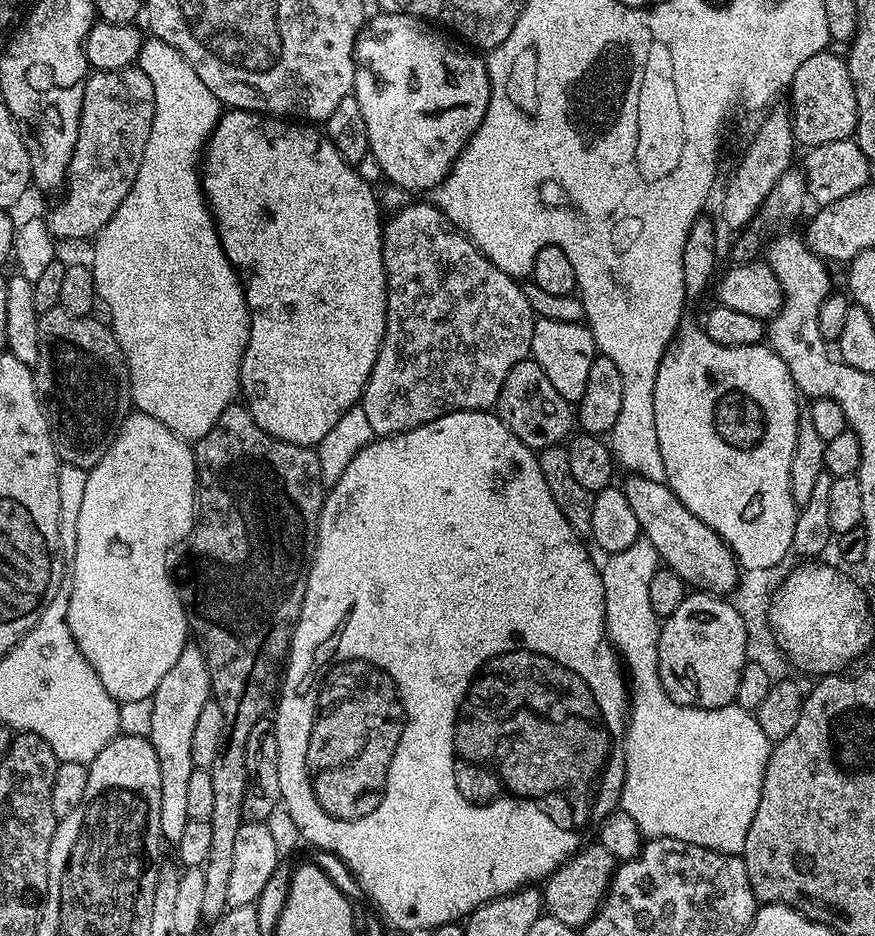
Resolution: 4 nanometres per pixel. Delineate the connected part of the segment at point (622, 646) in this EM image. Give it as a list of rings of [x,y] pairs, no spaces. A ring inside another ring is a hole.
[[[638,538],[605,560],[608,561],[602,564],[600,577],[604,587],[606,627],[630,675],[630,723],[626,728],[624,786],[619,807],[638,822],[645,837],[665,836],[708,848],[711,852],[743,853],[750,822],[754,822],[758,810],[764,772],[768,769],[769,738],[762,734],[755,715],[735,702],[721,708],[687,708],[669,698],[658,674],[661,621],[650,606],[650,578],[654,578],[658,567],[654,546]]]

